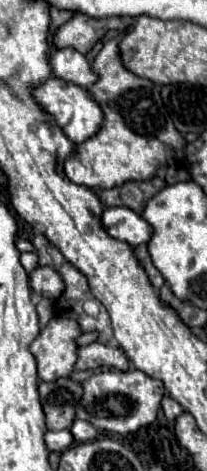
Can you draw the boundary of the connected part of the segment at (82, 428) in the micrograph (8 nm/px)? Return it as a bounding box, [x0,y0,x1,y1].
[71,419,101,441]

